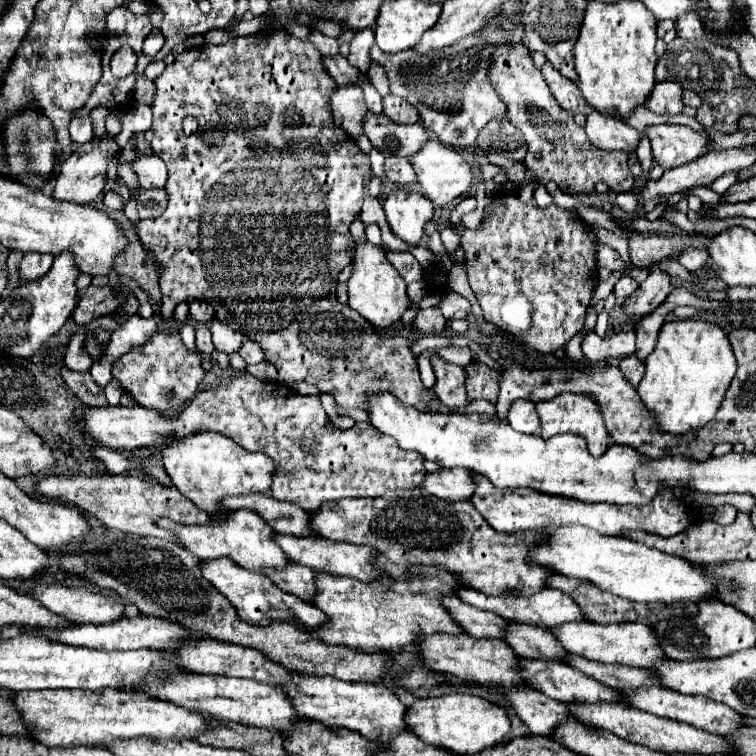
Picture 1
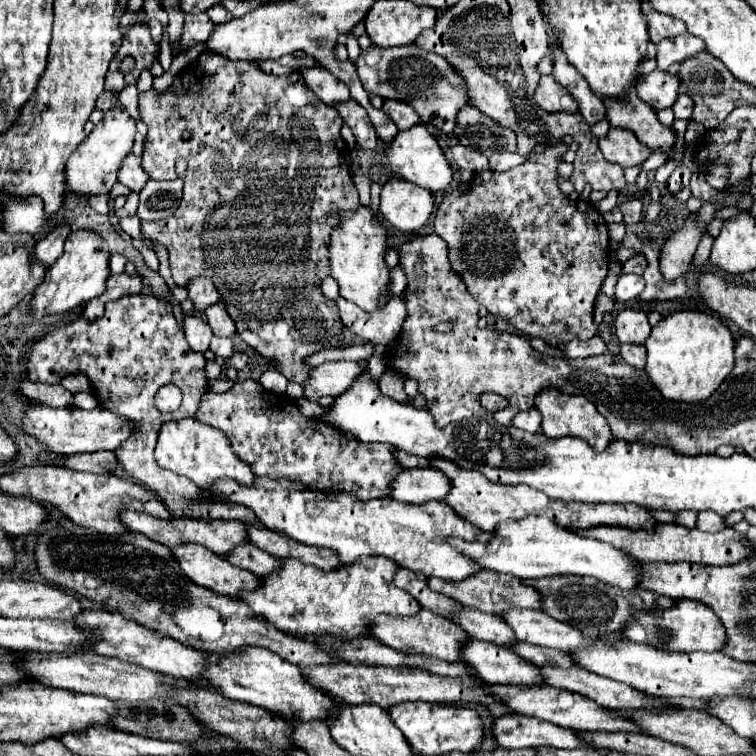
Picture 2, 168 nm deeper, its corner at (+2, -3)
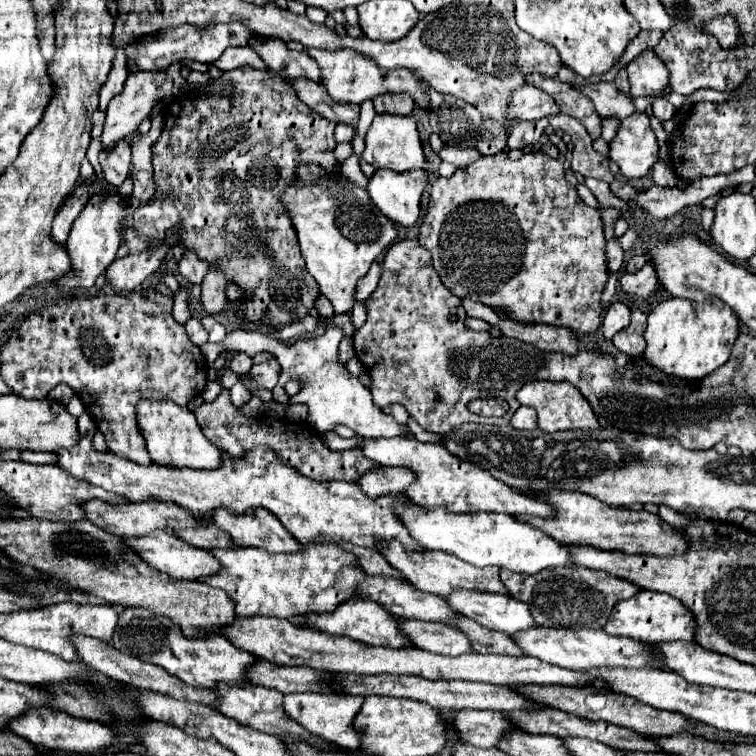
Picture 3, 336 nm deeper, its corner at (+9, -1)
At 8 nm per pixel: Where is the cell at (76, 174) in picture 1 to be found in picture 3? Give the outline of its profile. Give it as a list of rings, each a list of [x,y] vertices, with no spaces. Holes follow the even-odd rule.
[[[135,72],[135,74],[129,74],[129,78],[123,86],[123,92],[111,98],[109,108],[105,112],[105,126],[103,126],[103,134],[101,134],[103,152],[113,150],[119,140],[133,134],[137,130],[139,122],[149,116],[153,104],[159,98],[171,96],[171,90],[173,90],[173,80],[167,74],[161,74],[161,72]]]

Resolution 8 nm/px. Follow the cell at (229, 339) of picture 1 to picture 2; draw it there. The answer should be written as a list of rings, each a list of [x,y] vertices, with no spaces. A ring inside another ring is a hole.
[[[216,302],[204,310],[204,318],[210,324],[214,336],[232,336],[236,332],[234,320],[230,318],[226,306],[222,302]]]

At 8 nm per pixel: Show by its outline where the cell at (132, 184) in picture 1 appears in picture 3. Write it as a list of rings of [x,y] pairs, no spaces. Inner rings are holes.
[[[189,318],[189,320],[185,322],[185,330],[187,330],[189,340],[191,340],[195,346],[201,346],[201,344],[207,342],[207,332],[205,332],[205,328],[201,326],[201,322],[199,322],[197,318]]]

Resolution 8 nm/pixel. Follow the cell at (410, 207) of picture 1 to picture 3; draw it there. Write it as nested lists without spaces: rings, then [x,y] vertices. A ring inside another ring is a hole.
[[[377,170],[367,186],[375,208],[399,226],[411,228],[421,216],[421,196],[427,186],[425,170]]]

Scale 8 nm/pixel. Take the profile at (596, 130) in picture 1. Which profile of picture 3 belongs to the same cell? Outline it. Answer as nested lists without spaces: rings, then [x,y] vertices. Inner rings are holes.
[[[635,112],[621,120],[617,136],[609,142],[609,160],[619,166],[625,178],[641,178],[657,160],[657,150],[657,138],[647,114]]]

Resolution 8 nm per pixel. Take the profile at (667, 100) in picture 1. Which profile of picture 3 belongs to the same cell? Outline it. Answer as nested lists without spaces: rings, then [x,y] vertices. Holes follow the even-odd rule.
[[[651,50],[631,60],[627,64],[627,72],[629,72],[629,84],[631,84],[633,98],[661,94],[665,92],[669,84],[669,72],[665,64]]]

